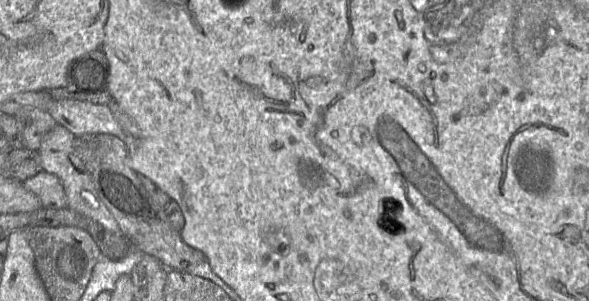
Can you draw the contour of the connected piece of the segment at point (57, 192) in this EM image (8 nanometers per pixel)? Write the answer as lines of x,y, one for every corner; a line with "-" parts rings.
44,170
23,181
23,186
39,197
42,207
51,209
68,208
68,199
60,179

